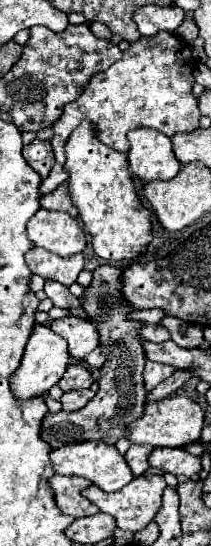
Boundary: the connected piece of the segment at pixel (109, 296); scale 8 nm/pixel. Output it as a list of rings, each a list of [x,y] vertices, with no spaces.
[[[101,265],[93,271],[93,281],[89,287],[85,287],[81,295],[83,309],[89,315],[89,321],[99,331],[99,347],[107,357],[107,361],[101,367],[99,391],[83,409],[77,409],[73,413],[67,411],[49,413],[43,419],[43,439],[55,449],[81,441],[103,441],[107,445],[115,445],[119,439],[129,439],[129,425],[139,417],[143,417],[147,401],[147,391],[143,389],[143,367],[147,357],[143,351],[141,329],[145,327],[145,323],[129,319],[133,307],[123,297],[121,289],[123,289],[123,267]]]

